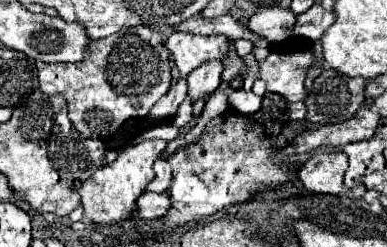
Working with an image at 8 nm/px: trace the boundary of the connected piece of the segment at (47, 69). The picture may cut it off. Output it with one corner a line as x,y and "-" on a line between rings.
146,25
126,27
118,33
92,41
80,63
36,63
40,91
64,95
72,127
92,139
114,135
126,119
146,117
154,103
170,89
170,61
164,35

